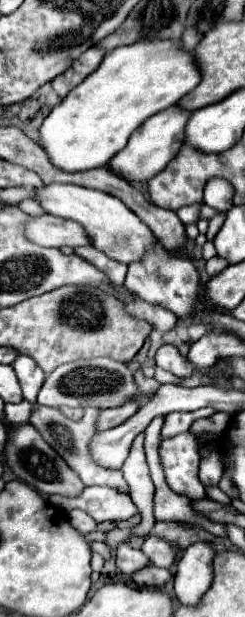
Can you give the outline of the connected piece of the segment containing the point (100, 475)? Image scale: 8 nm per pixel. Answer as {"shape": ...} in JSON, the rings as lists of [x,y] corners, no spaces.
{"shape":[[[36,403],[34,411],[30,415],[30,423],[40,431],[40,435],[44,437],[44,441],[50,443],[50,447],[54,447],[54,451],[58,451],[58,455],[62,455],[62,459],[70,467],[74,467],[74,471],[80,475],[80,479],[84,481],[84,485],[108,485],[108,487],[114,487],[118,491],[128,491],[128,485],[126,485],[126,481],[122,477],[122,471],[108,471],[104,467],[98,467],[98,465],[92,463],[90,455],[88,455],[88,441],[96,433],[94,423],[96,423],[98,413],[100,413],[98,409],[88,407],[86,415],[80,421],[72,421],[72,419],[64,417],[58,409],[44,407],[44,405]]]}

